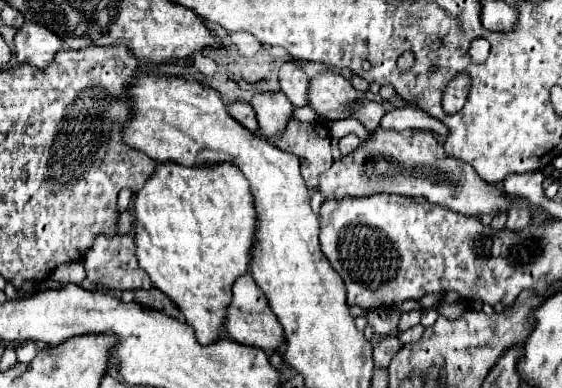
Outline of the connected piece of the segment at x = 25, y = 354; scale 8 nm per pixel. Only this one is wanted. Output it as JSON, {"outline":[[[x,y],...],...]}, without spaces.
{"outline":[[[27,340],[27,342],[19,344],[16,349],[16,354],[17,358],[19,358],[19,362],[23,362],[23,364],[31,362],[31,360],[33,360],[37,354],[37,342]]]}

